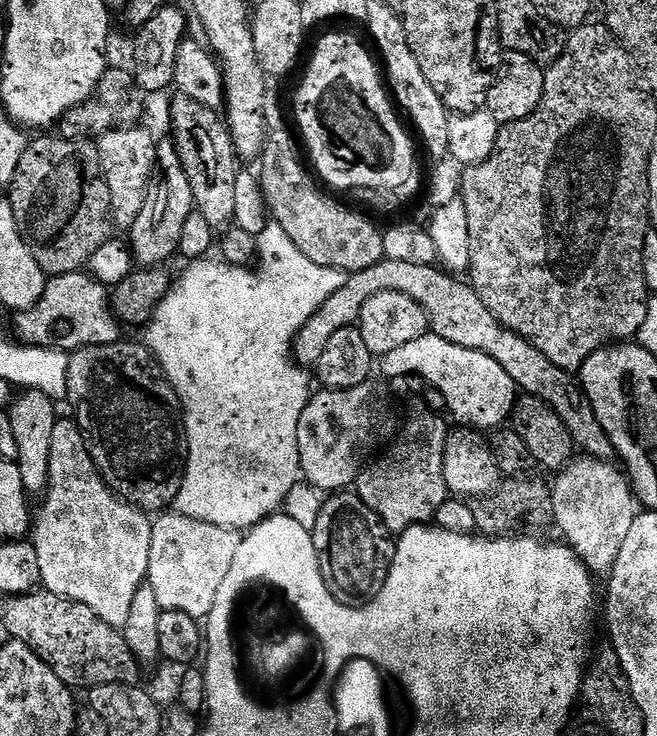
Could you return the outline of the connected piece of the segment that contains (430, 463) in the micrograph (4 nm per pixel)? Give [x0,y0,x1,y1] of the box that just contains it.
[356,402,450,534]

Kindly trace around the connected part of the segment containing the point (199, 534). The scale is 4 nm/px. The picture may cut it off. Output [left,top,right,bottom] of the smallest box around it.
[146,514,241,621]

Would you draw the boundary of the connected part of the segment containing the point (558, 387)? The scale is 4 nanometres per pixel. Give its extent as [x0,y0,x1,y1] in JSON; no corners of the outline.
[294,259,614,461]

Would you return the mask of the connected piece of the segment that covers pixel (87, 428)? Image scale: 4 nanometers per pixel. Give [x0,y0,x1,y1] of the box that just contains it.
[67,338,188,514]

